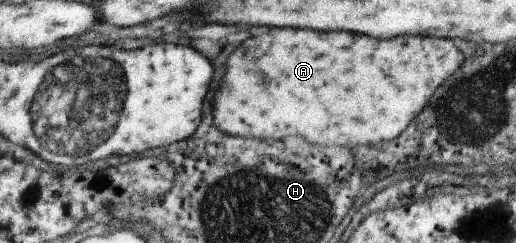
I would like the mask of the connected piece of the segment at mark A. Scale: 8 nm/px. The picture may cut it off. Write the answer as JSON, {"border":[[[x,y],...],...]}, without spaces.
{"border":[[[270,29],[260,37],[252,37],[240,45],[230,57],[228,71],[224,75],[224,93],[222,89],[214,96],[216,111],[214,111],[214,125],[230,135],[242,137],[258,137],[258,139],[284,139],[292,135],[300,135],[318,145],[336,145],[336,147],[358,147],[368,143],[380,143],[392,137],[398,137],[412,121],[414,115],[420,115],[422,109],[428,105],[430,97],[436,93],[438,85],[442,85],[464,61],[464,53],[448,39],[432,39],[432,37],[396,37],[396,39],[374,39],[358,33],[326,33],[326,31],[312,31],[312,29]]]}

